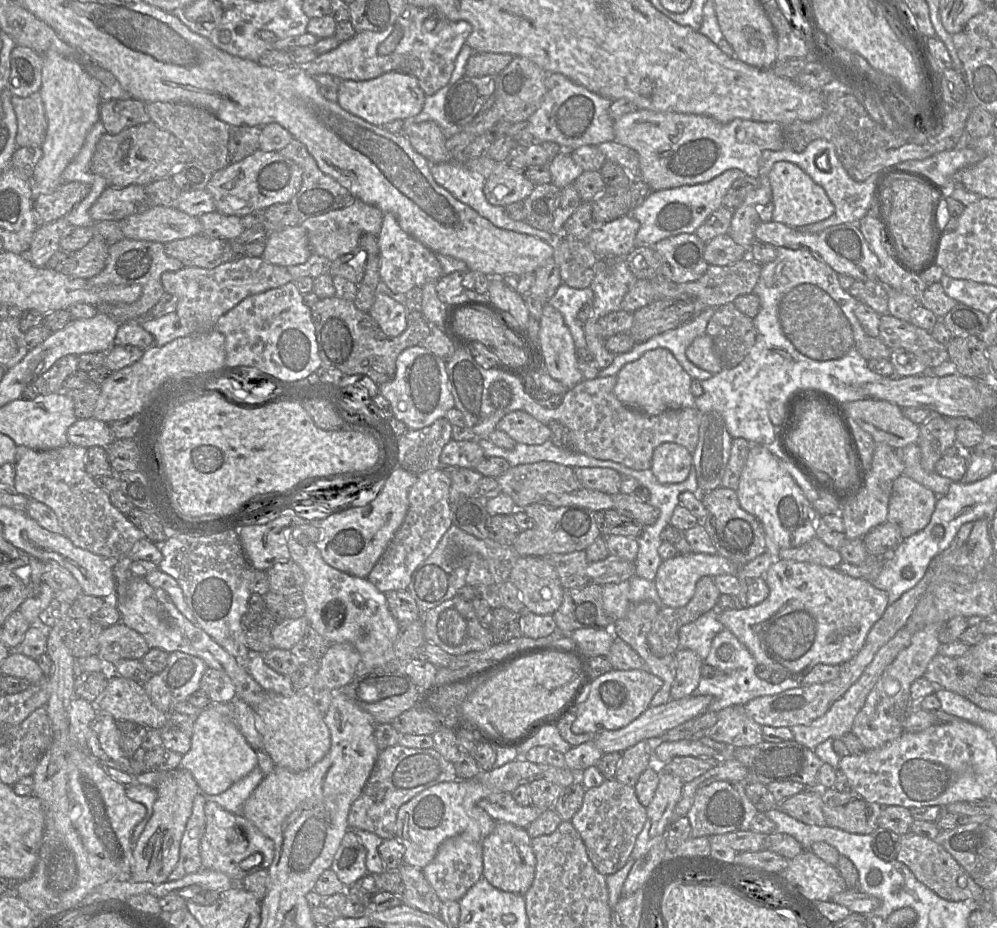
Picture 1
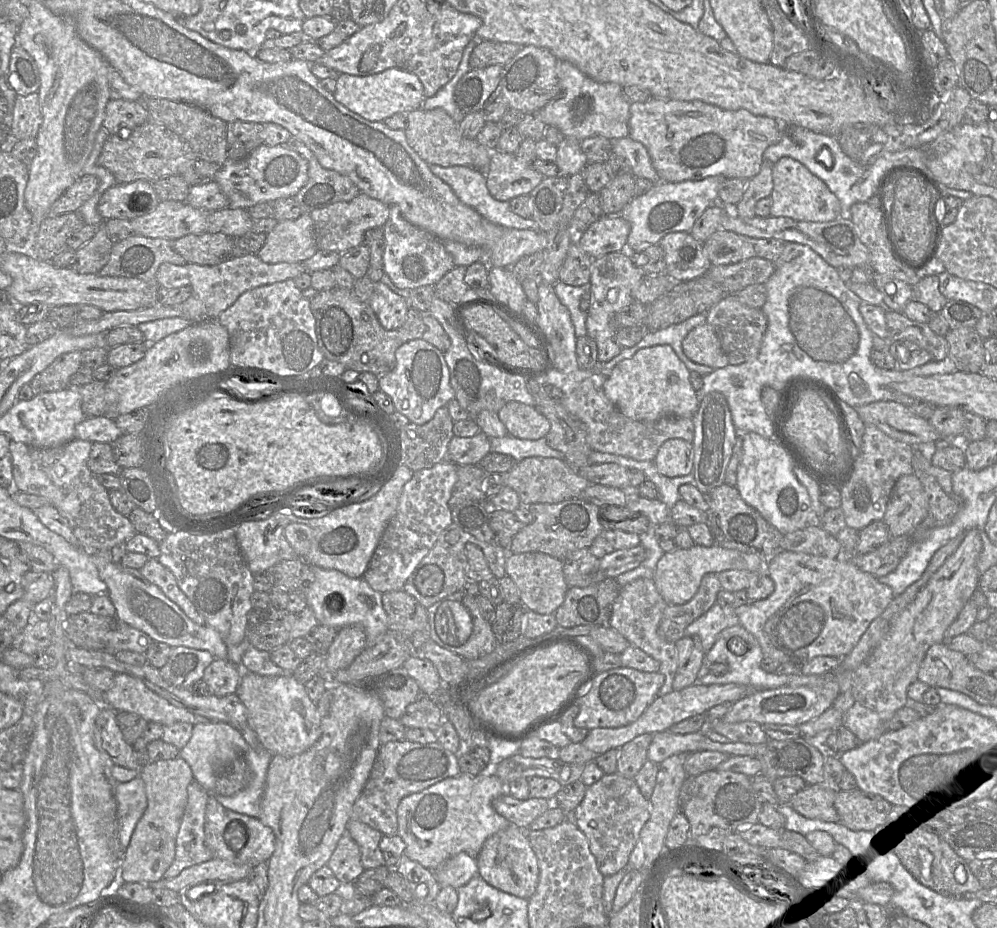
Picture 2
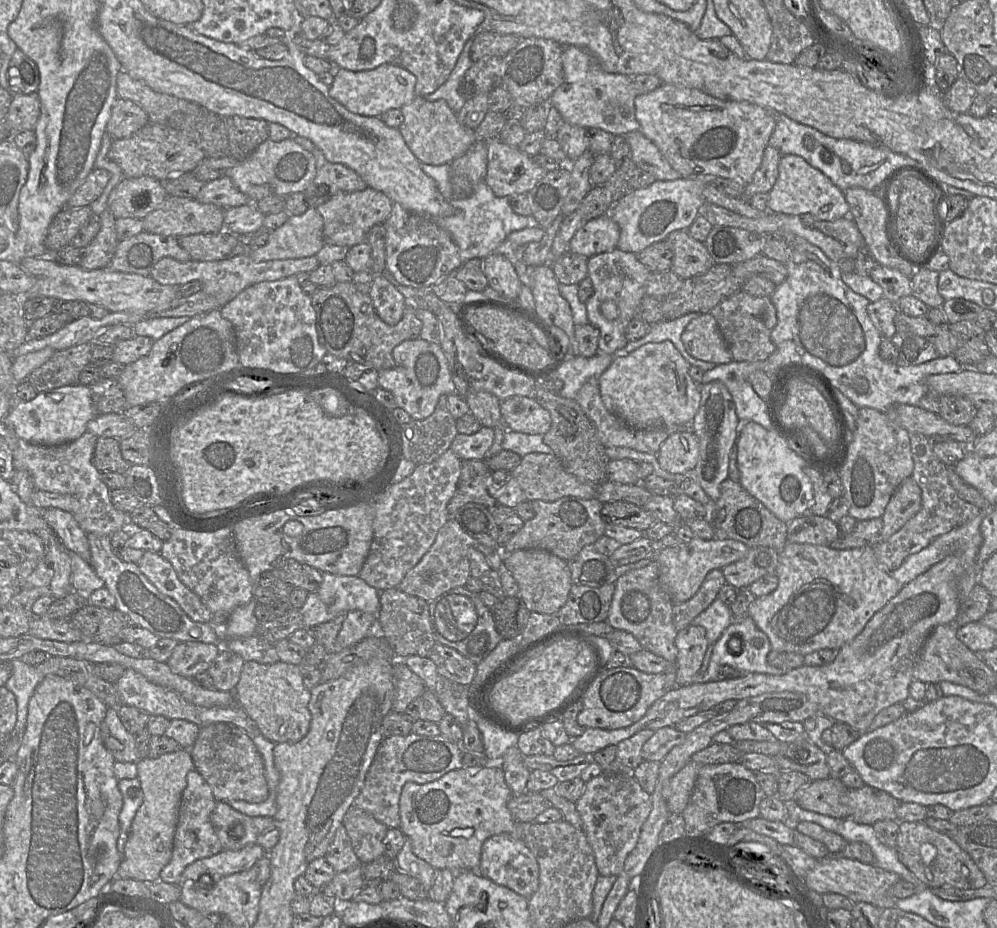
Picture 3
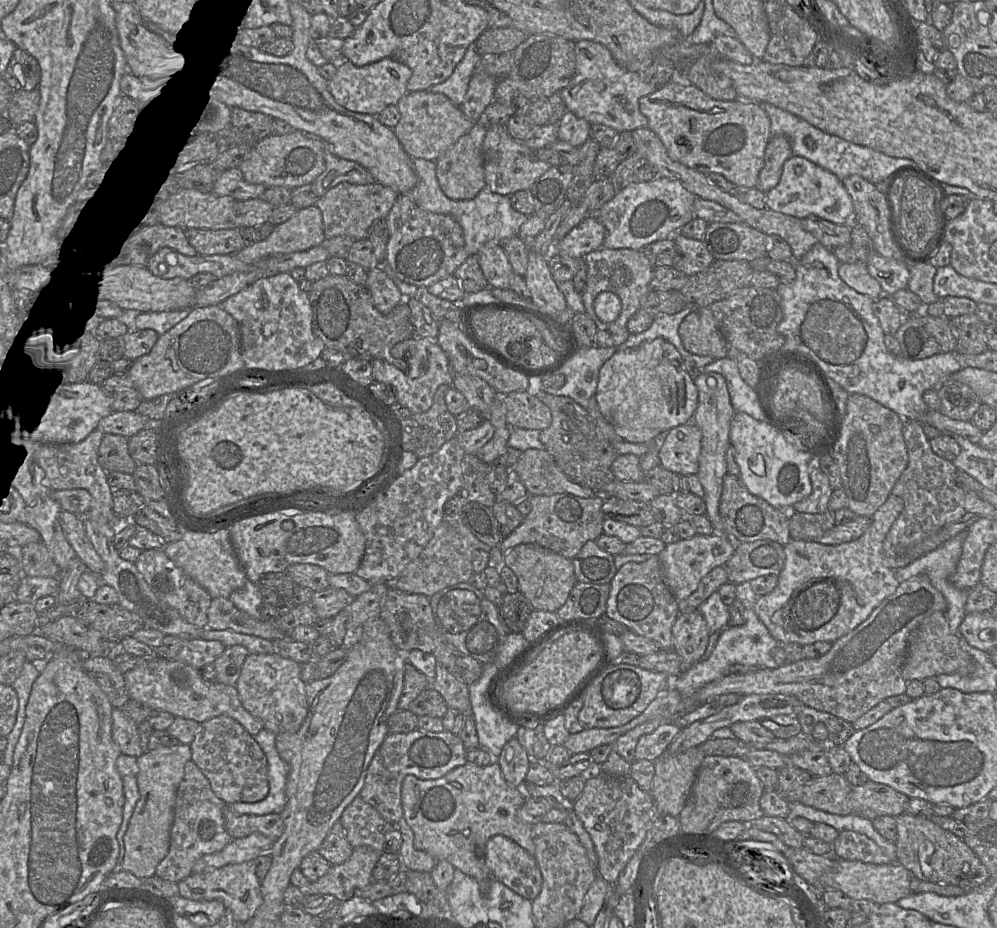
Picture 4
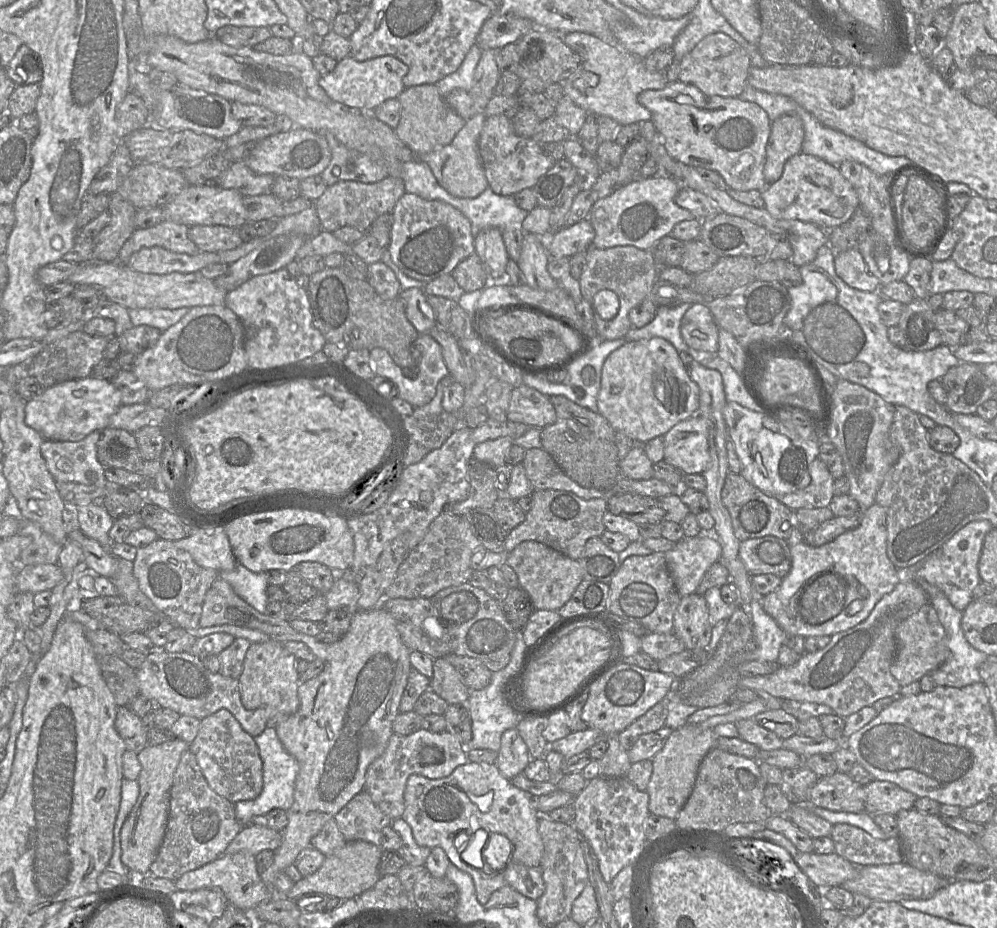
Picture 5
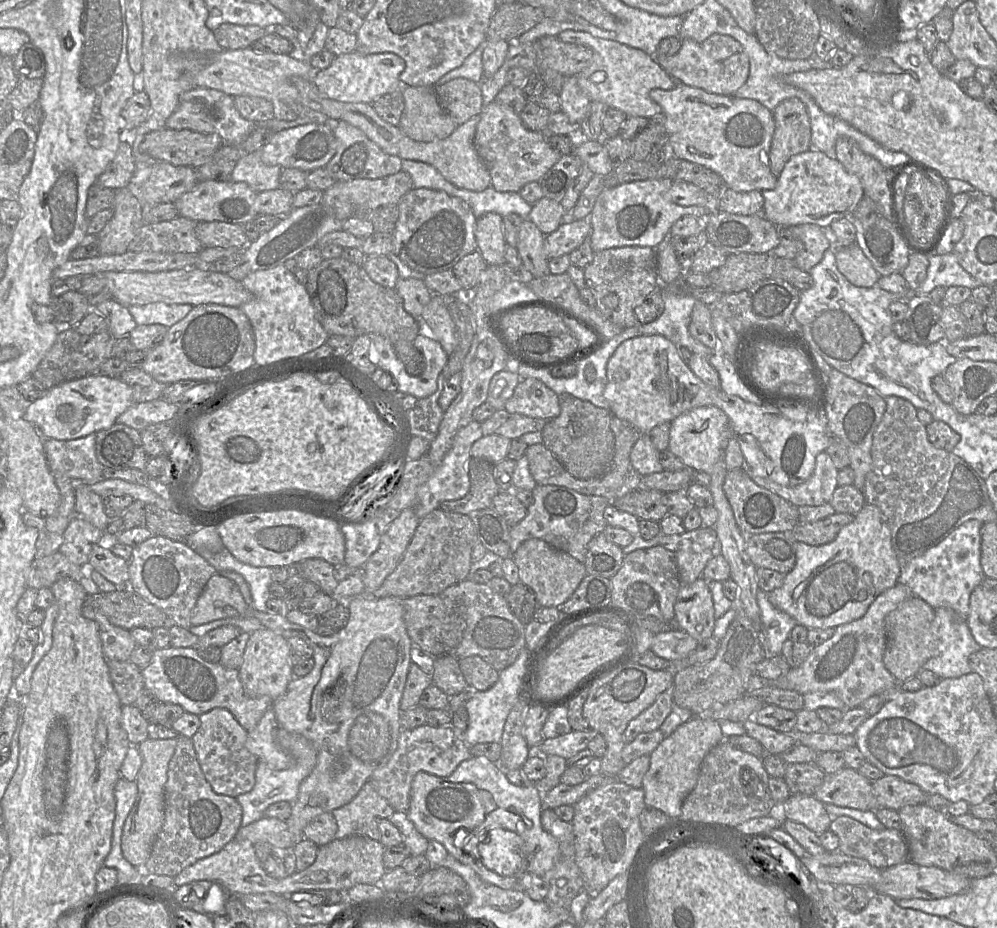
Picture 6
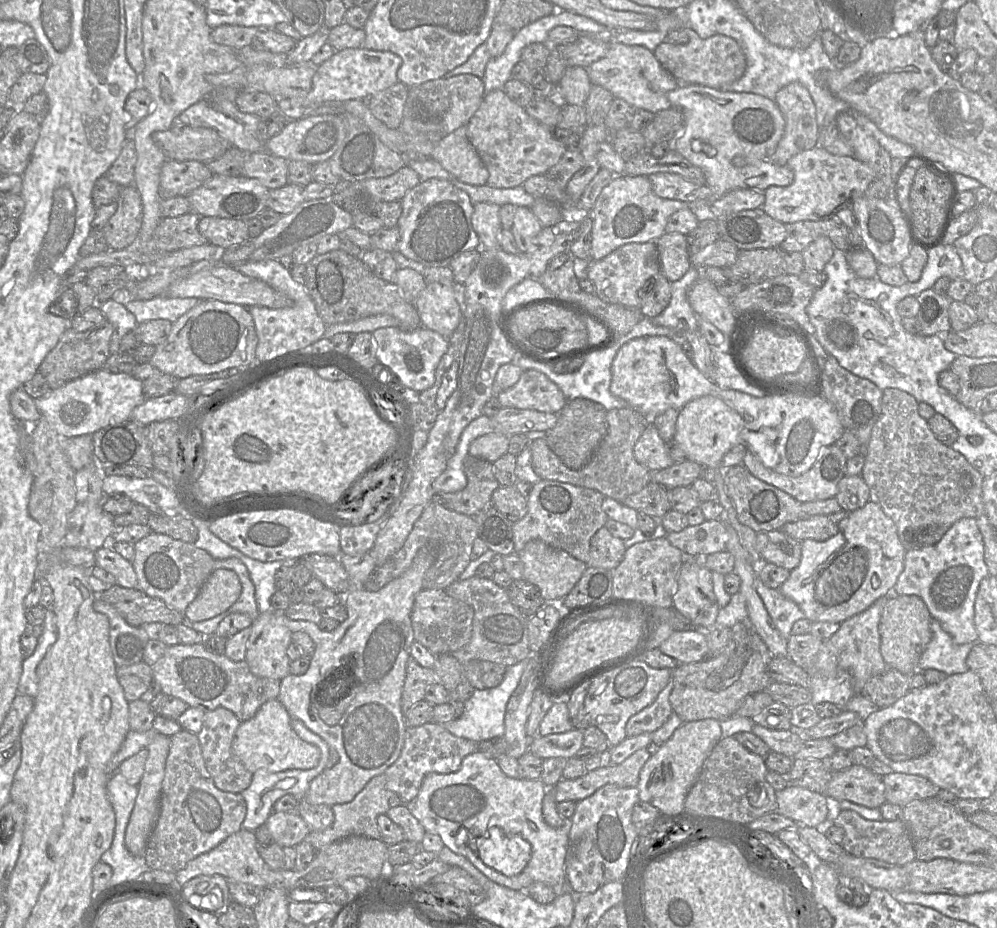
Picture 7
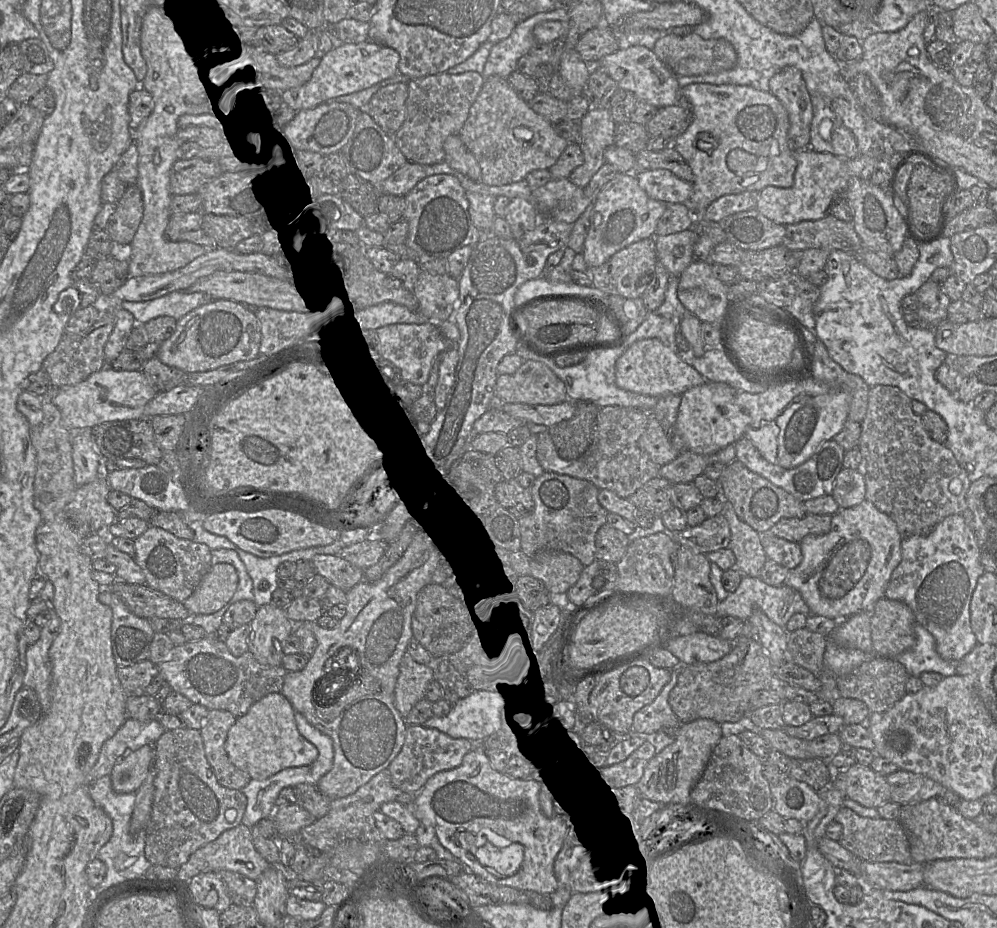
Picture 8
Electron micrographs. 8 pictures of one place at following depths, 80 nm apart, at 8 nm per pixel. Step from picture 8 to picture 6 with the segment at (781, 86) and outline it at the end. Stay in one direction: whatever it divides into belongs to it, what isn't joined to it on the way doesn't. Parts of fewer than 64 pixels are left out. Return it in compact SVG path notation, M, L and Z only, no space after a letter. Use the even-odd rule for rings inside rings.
M798 98L782 101L773 111L775 131L771 142L770 170L779 177L787 161L811 149L811 125L806 106Z

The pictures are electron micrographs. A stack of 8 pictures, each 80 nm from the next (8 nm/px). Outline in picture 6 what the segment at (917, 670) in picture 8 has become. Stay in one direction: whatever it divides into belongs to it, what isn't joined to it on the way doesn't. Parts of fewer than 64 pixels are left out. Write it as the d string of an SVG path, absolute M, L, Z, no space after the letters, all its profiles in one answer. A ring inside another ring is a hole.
M935 609L935 620L939 638L938 654L923 666L940 679L958 678L972 672L969 657L981 649L972 636L965 619L951 609Z

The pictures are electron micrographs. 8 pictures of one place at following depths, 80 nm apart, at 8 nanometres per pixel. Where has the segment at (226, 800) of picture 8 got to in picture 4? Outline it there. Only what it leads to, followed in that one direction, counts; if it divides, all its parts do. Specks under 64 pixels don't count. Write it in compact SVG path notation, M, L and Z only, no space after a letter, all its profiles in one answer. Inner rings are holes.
M192 760L188 761L176 793L169 850L157 865L154 875L178 883L191 874L194 863L200 857L222 850L232 840L225 827L225 807L226 803L216 796L197 765Z

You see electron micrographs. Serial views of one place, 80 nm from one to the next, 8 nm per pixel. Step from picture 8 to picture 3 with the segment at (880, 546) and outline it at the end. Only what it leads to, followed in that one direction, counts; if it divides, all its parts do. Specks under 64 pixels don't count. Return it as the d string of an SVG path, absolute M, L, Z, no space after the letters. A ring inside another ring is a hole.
M912 477L906 478L896 489L883 514L883 529L879 541L885 541L900 530L921 509L922 491ZM787 543L779 552L775 574L778 577L776 589L768 595L754 598L749 603L747 615L768 637L772 650L802 656L821 649L838 651L860 634L873 615L903 587L879 564L874 545L841 550L807 543Z

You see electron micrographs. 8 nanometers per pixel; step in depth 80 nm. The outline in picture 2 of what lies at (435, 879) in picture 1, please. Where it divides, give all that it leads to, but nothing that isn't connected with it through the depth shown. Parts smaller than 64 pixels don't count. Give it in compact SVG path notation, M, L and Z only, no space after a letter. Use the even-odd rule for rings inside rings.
M461 852L443 862L435 871L441 887L451 886L458 889L478 875L477 857Z

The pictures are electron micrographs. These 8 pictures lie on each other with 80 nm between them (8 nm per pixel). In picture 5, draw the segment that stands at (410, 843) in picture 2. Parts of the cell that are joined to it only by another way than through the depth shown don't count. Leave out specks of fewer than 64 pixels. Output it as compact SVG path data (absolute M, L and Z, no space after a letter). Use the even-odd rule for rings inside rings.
M468 762L466 764L457 766L449 776L444 777L444 778L439 778L439 779L428 779L422 775L412 774L408 777L408 780L406 783L406 787L404 791L404 803L405 803L405 810L403 812L402 818L411 827L414 839L417 842L417 844L420 846L426 846L429 848L441 847L445 851L449 861L453 865L455 865L457 868L468 873L471 876L474 882L477 900L481 904L485 904L489 900L491 894L495 890L507 885L507 882L505 881L503 877L503 870L509 864L523 864L528 867L539 868L541 857L544 851L543 841L538 831L539 819L540 819L540 816L542 815L538 813L538 811L536 810L534 806L534 797L528 792L514 786L509 779L507 779L504 775L502 775L502 773L500 772L500 770L498 769L495 763L488 764L488 763ZM463 838L467 838L468 846L469 846L469 841L472 841L472 853L473 854L475 853L475 850L473 848L473 840L478 841L478 846L482 844L481 856L484 861L483 868L475 868L474 866L465 862L461 858L461 852L462 852L462 849L464 849L464 846L462 845Z

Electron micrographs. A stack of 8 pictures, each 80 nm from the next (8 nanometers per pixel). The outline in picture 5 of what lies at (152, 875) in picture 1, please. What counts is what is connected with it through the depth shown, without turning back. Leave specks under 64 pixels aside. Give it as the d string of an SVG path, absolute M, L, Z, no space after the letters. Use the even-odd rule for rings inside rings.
M175 738L159 745L147 745L138 753L142 766L137 779L139 796L120 833L121 862L133 874L134 882L138 877L150 874L149 867L157 856L168 824L173 776L181 755L187 749L189 749L189 743Z

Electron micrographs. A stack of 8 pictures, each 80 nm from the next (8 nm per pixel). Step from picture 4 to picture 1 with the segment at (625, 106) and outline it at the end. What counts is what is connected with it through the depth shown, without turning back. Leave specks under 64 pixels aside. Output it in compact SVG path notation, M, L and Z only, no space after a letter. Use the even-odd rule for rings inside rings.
M547 73L546 86L547 93L540 106L528 118L536 142L554 142L570 152L584 145L598 146L614 140L615 121L609 115L611 99L589 91L560 73Z

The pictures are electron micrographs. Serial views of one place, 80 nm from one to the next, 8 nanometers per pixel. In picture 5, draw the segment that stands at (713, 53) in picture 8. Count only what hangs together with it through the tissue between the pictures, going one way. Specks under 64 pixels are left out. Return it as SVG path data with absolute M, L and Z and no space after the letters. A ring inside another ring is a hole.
M717 32L702 39L679 63L678 81L692 84L709 96L739 97L747 87L751 68L749 53L725 33Z

